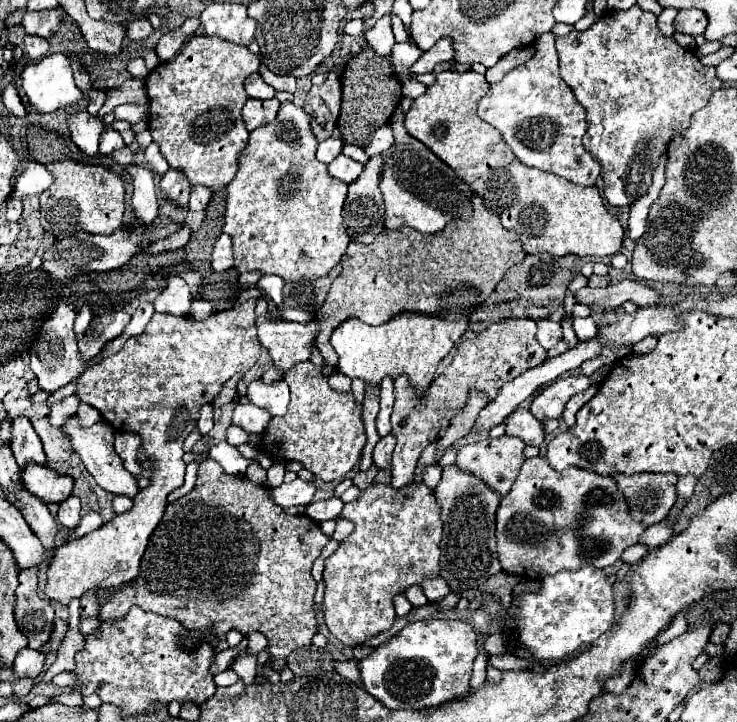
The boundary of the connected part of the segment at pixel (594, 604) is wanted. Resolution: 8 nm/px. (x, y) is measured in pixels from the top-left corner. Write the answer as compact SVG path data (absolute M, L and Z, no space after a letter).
M580 568L576 572L556 572L542 578L542 590L534 596L518 598L518 640L540 660L562 660L582 644L592 644L614 622L612 584L604 570Z

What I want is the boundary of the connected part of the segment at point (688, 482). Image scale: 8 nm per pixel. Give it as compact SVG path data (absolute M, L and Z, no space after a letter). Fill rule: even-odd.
M684 474L678 478L678 484L676 484L676 490L678 490L678 498L690 498L692 492L694 492L694 486L696 486L696 476L692 474Z

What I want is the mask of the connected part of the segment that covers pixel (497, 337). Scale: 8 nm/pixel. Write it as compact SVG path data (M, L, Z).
M508 318L494 322L484 332L458 344L452 364L432 380L424 394L416 392L416 388L408 382L408 376L398 376L394 380L396 404L392 412L392 432L398 442L392 454L392 488L400 488L414 478L414 468L422 450L446 434L450 420L464 410L472 390L482 390L488 394L488 400L492 400L500 386L508 380L546 360L546 350L538 344L534 334L536 320L532 318Z

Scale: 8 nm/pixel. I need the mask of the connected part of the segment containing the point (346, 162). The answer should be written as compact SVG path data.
M338 154L330 164L328 164L328 174L350 184L352 180L356 180L356 176L360 176L362 172L362 164L352 160L350 156L344 156L344 154Z

